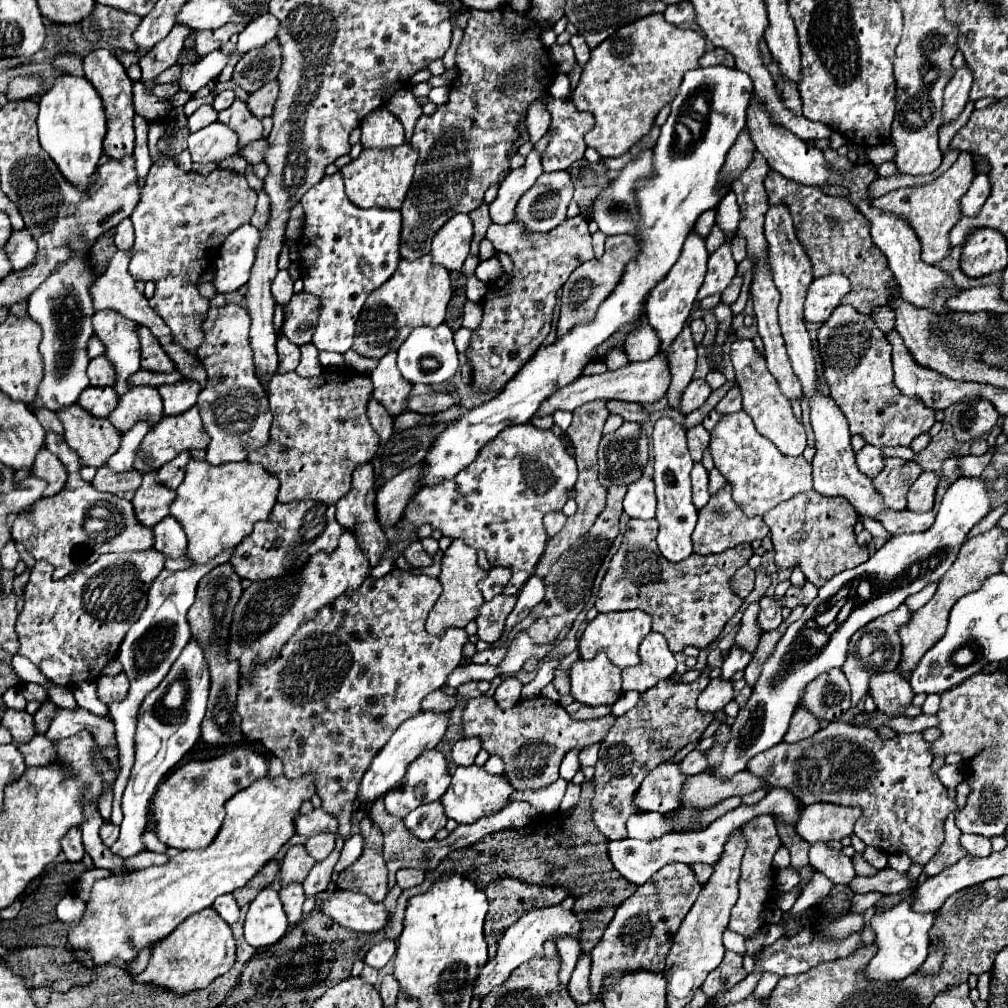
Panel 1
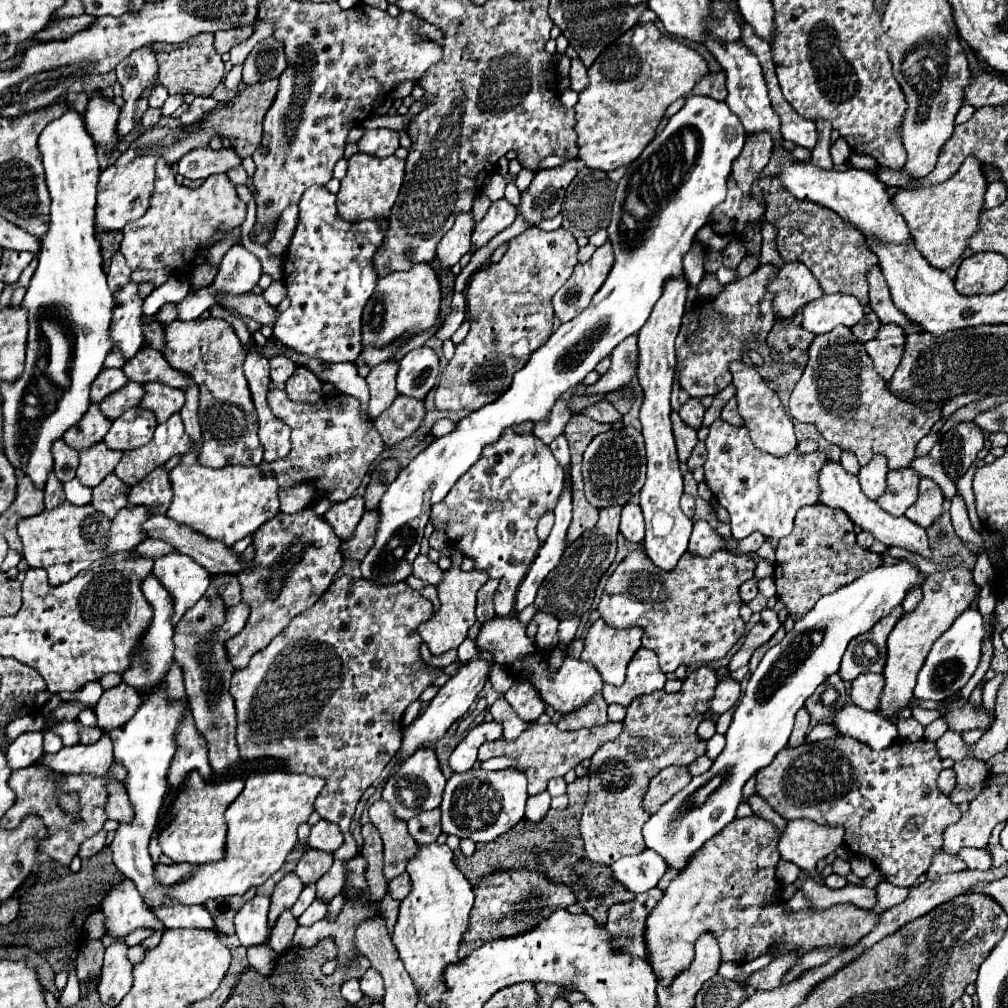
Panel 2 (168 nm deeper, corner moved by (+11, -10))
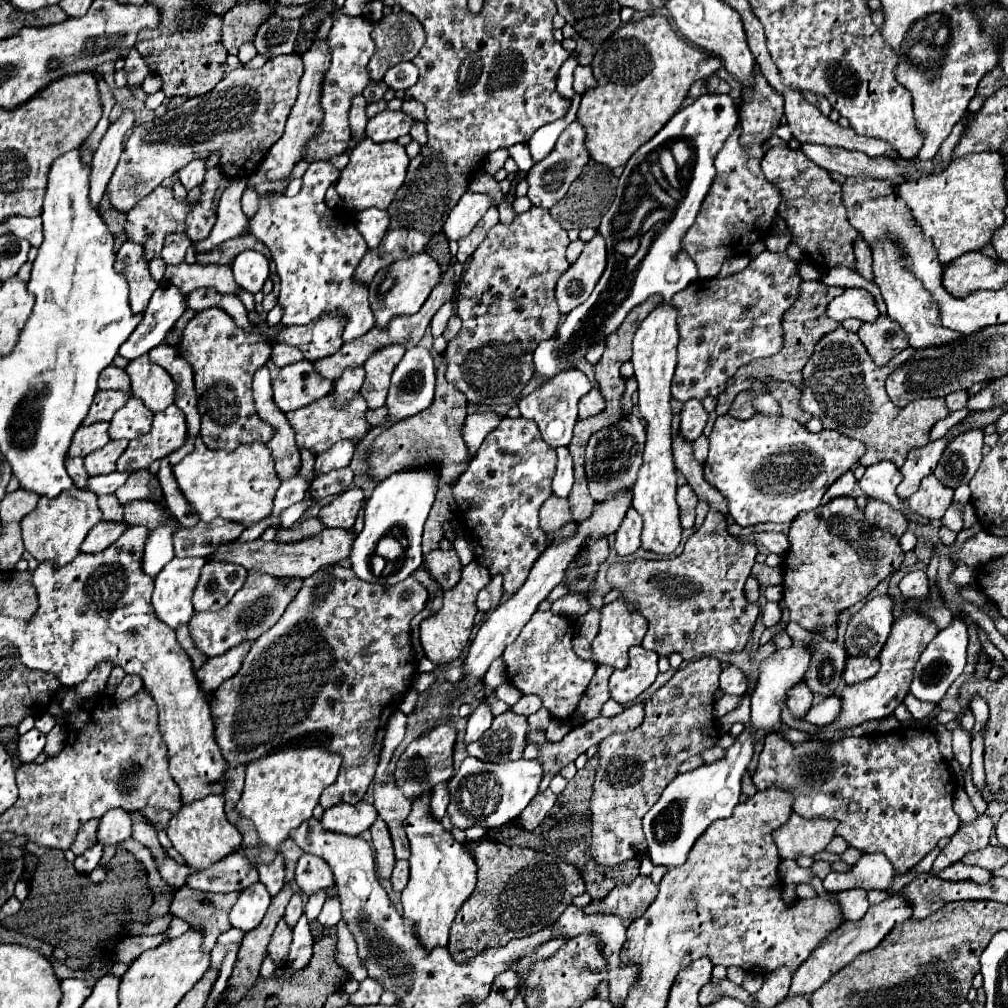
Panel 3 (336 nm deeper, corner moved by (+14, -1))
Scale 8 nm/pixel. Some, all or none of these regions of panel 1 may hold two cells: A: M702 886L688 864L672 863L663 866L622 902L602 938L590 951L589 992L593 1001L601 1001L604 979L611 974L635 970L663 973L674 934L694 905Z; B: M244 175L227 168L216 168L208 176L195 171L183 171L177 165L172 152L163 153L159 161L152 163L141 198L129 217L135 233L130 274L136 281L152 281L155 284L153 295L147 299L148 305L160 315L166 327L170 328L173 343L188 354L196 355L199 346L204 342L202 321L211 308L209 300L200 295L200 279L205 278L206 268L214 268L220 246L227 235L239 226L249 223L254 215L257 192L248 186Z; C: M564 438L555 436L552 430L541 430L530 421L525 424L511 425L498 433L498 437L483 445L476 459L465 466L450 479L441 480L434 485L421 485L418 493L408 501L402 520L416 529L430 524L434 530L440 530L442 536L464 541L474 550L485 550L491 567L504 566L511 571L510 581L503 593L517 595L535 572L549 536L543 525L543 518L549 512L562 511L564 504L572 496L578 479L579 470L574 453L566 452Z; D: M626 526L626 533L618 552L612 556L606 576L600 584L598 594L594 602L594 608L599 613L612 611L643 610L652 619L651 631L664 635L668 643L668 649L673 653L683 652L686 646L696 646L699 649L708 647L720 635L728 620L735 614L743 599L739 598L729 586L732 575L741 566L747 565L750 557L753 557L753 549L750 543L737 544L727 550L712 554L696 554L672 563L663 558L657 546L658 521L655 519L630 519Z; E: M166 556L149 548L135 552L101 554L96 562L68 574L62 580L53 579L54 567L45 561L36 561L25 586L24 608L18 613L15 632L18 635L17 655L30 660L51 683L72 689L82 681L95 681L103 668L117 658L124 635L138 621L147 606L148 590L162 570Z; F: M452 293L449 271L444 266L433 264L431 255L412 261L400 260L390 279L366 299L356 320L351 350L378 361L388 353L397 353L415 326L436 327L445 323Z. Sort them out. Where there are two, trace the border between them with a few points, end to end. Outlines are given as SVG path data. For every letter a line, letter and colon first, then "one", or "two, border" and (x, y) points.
A: one
B: one
C: one
D: one
E: one
F: one

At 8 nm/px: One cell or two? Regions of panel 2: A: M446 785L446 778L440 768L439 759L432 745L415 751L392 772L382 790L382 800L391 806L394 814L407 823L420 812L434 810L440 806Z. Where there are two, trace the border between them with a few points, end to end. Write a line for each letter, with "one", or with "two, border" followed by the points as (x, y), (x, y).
A: one

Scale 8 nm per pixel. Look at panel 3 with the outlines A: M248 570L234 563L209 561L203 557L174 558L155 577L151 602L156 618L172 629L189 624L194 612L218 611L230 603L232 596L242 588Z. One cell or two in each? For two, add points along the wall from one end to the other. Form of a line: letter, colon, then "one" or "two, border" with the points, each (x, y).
A: two, border (207, 560), (201, 568), (191, 596), (191, 603), (195, 611)

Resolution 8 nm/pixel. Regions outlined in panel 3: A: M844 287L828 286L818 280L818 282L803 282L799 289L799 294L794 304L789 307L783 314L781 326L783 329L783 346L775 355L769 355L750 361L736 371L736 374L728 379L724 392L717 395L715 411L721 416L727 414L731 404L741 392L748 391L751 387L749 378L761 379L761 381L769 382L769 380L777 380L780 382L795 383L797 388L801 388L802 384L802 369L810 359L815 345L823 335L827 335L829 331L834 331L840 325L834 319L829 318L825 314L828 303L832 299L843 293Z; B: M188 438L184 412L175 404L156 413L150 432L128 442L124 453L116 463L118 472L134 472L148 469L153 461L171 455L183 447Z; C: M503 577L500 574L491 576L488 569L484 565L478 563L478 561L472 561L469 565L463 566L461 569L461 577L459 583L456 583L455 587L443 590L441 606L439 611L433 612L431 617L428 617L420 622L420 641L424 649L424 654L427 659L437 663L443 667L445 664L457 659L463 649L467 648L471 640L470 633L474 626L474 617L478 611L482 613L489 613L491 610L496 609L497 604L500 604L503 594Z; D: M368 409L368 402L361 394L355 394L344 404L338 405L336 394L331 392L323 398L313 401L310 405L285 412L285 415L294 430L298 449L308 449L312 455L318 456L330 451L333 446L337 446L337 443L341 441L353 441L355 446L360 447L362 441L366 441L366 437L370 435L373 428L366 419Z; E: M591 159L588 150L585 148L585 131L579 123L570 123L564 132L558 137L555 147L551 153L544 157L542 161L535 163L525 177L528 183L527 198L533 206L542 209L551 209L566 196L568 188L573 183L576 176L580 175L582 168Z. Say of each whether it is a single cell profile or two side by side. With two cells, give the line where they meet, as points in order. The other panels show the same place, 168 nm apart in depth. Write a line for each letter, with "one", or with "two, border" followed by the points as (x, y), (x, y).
A: one
B: one
C: two, border (492, 576), (477, 593), (474, 603), (478, 610)
D: one
E: one

